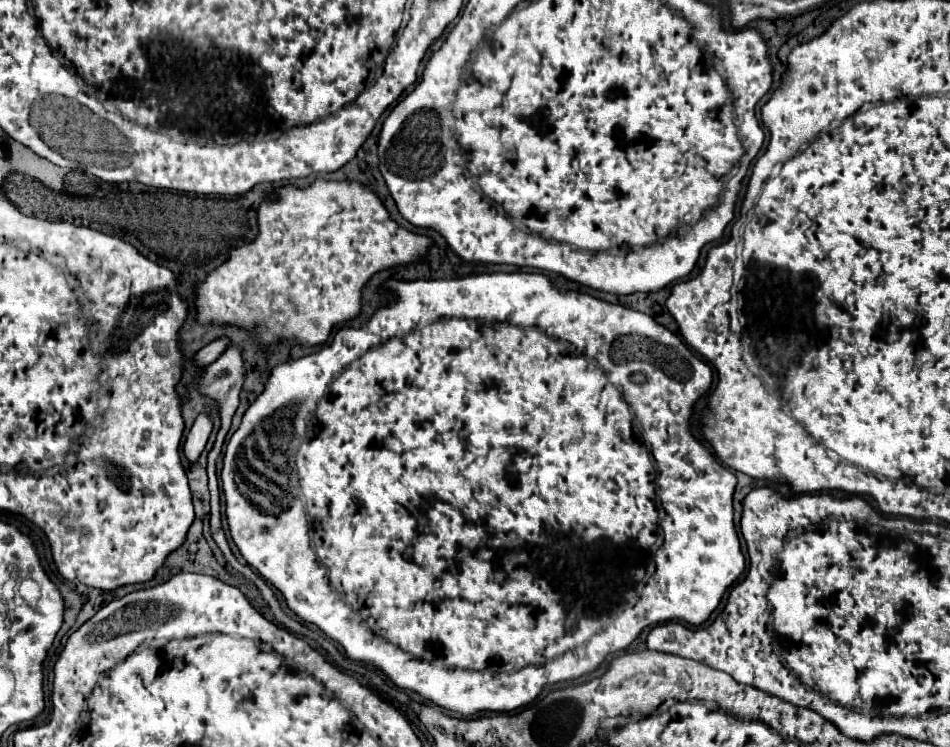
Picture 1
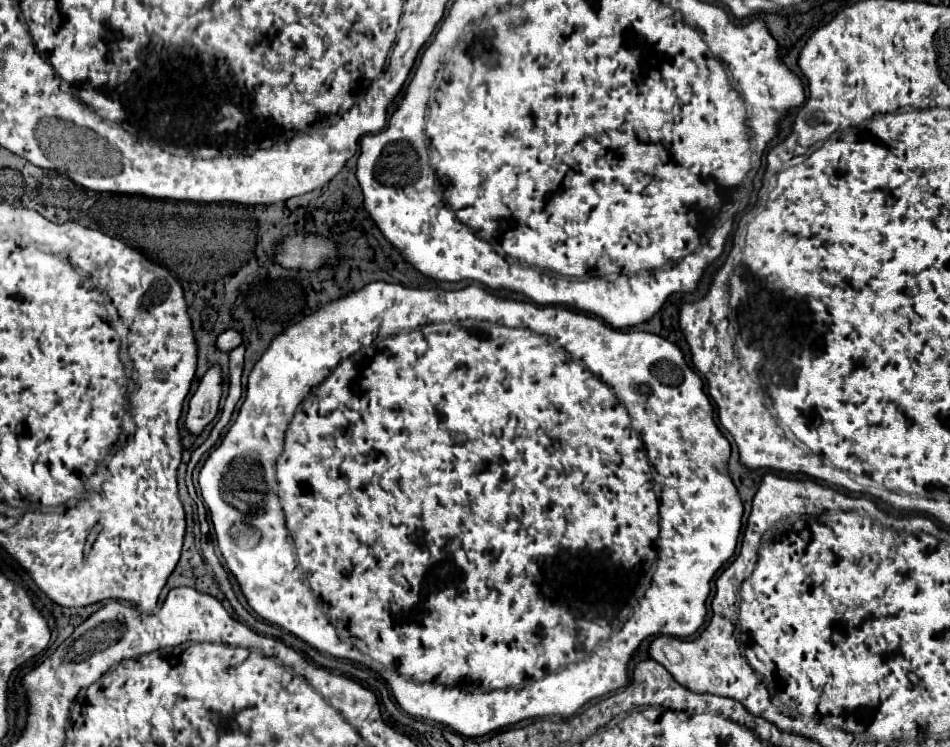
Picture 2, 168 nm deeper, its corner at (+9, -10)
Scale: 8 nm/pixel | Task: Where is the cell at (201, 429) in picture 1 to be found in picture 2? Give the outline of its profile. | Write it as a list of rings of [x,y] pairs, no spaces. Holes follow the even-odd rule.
[[[218,364],[210,366],[200,378],[198,390],[190,398],[190,408],[186,416],[186,428],[192,434],[200,434],[206,424],[210,424],[218,412],[222,396],[222,368]]]

